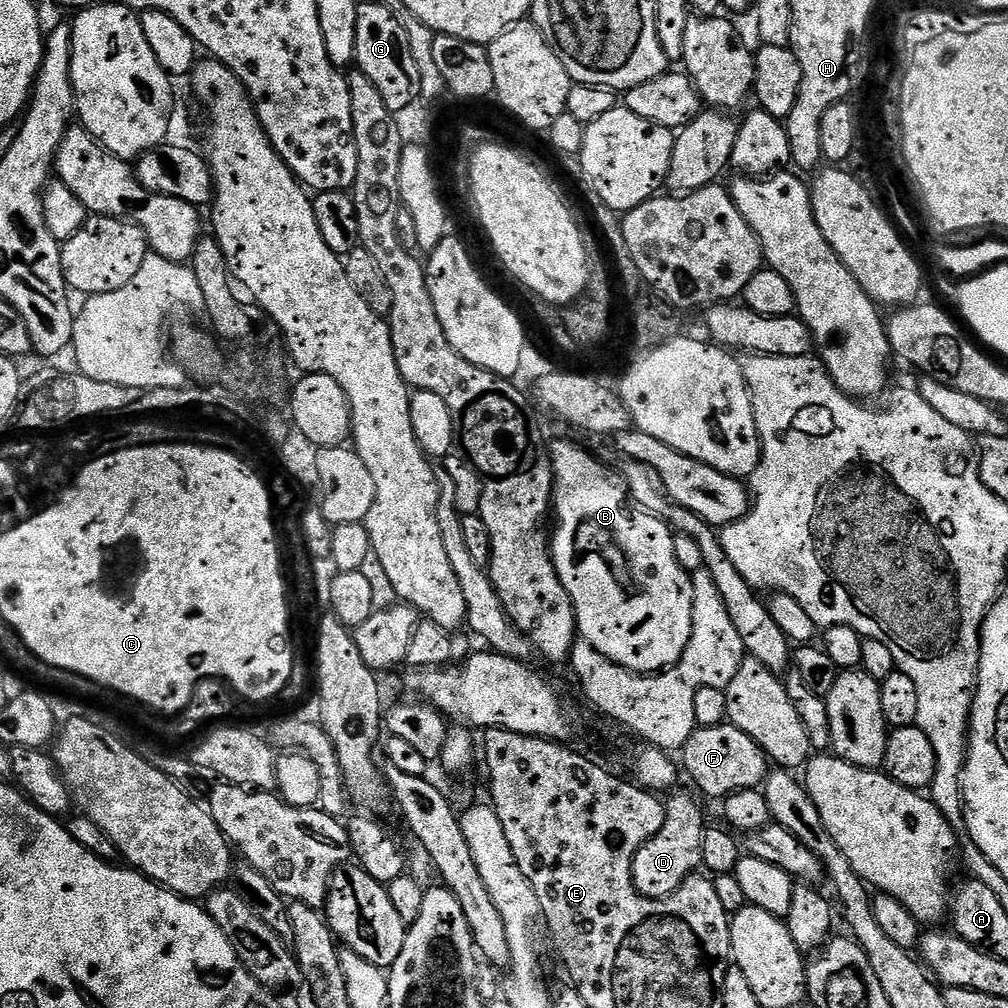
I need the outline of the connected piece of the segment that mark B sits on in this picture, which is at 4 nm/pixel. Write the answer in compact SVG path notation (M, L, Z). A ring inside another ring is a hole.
M556 440L551 441L550 455L552 457L552 479L554 481L554 516L556 512L556 520L560 523L556 528L556 536L554 532L551 537L550 551L558 578L562 582L562 586L566 586L566 594L570 594L572 599L579 635L590 646L594 646L594 650L598 650L598 654L610 658L610 662L614 662L631 672L655 674L674 667L682 658L682 654L690 642L692 623L694 622L694 586L690 573L682 570L682 566L678 566L678 558L674 558L673 529L665 520L659 520L657 516L651 516L648 512L641 512L632 503L628 490L624 487L619 475L615 471L607 472L586 449L579 448L578 445L571 444L568 440Z

